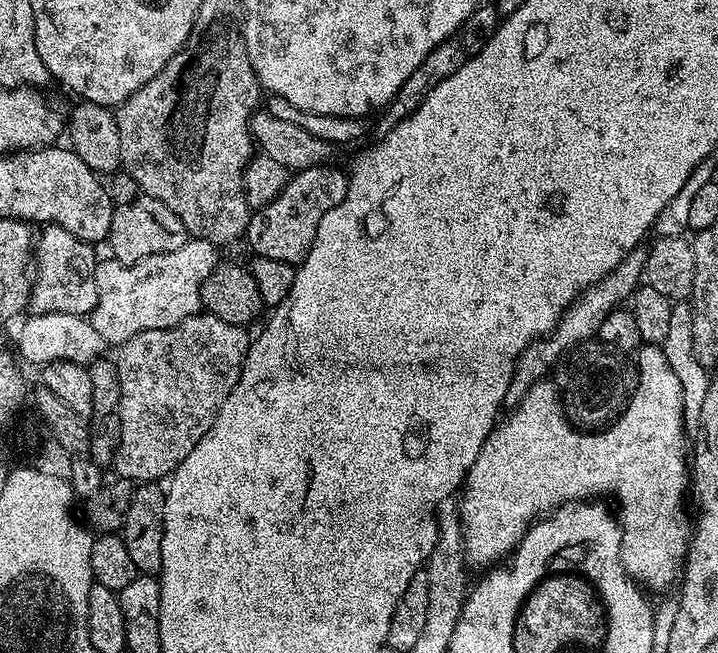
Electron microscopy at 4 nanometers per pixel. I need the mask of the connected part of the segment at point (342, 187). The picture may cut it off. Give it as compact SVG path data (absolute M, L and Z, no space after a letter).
M325 162L315 168L299 169L288 184L264 208L257 208L248 223L246 241L255 255L274 258L274 262L286 262L298 266L310 254L314 238L318 234L318 222L326 218L330 210L341 207L348 200L349 173Z

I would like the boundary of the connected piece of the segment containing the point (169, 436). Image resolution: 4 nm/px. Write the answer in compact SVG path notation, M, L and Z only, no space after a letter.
M208 312L178 322L173 328L146 330L134 334L115 349L114 359L120 383L120 441L111 462L116 476L133 482L160 482L171 477L176 468L202 442L202 434L214 426L222 402L230 398L248 357L249 340L238 324L222 322Z

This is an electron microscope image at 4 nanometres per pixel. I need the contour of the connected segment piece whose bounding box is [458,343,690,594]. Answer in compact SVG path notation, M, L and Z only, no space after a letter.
M641 343L637 356L639 358L636 364L640 377L640 391L634 394L636 400L630 401L632 407L628 409L628 414L624 416L624 420L620 420L620 424L616 424L616 428L612 428L612 432L607 432L607 435L595 436L595 438L589 439L581 438L581 436L572 433L568 427L562 426L559 421L557 408L554 407L551 402L548 402L547 393L542 390L527 392L525 396L520 399L520 403L511 409L512 413L510 413L508 417L505 415L503 419L497 423L492 433L486 438L486 442L482 446L478 458L474 458L474 466L470 466L470 470L468 471L466 487L459 497L459 500L461 500L460 508L458 507L458 515L464 530L464 554L469 565L499 565L501 561L511 556L512 551L520 544L522 537L527 534L529 528L531 528L537 520L547 517L566 502L588 502L593 498L616 496L617 502L620 503L620 512L618 508L620 561L626 570L626 574L645 589L651 590L651 588L653 588L654 591L658 592L657 594L663 593L665 590L673 587L673 585L681 579L684 570L684 560L688 557L688 543L690 541L690 516L689 513L688 516L684 513L684 491L686 491L687 488L689 491L690 488L690 444L689 441L684 441L686 429L683 412L683 390L679 384L678 375L674 374L670 362L667 361L663 347Z

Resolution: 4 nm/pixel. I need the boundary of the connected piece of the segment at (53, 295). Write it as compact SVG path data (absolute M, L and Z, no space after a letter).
M49 224L39 233L34 244L34 275L32 278L32 295L28 298L28 308L35 314L74 314L87 317L98 302L98 282L96 281L96 266L98 256L95 256L93 245L84 240L74 238L70 230L62 230L62 226Z

